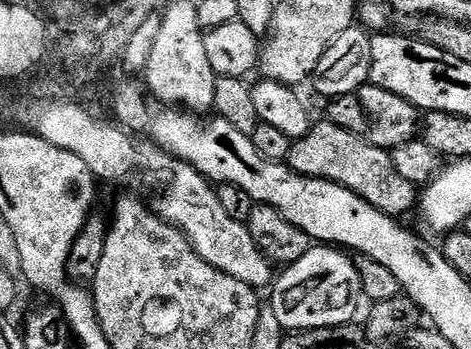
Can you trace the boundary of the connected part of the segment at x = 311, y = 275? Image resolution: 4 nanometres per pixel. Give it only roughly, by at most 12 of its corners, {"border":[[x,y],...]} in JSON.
{"border":[[312,246],[272,284],[282,330],[337,327],[363,301],[354,260]]}

